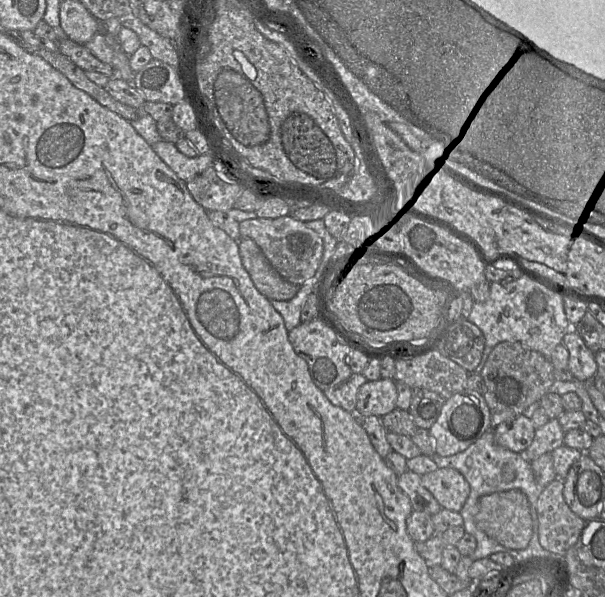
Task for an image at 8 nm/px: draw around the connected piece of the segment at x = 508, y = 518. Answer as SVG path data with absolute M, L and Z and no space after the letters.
M518 489L494 492L481 496L477 501L474 522L478 529L498 544L512 549L525 549L532 537L532 517L527 496Z

